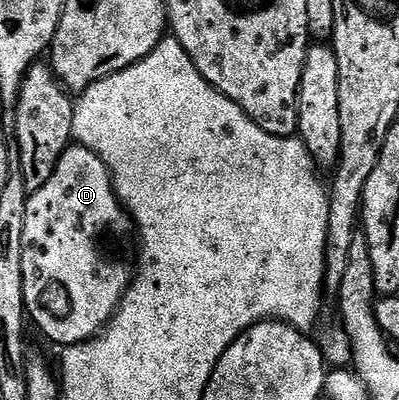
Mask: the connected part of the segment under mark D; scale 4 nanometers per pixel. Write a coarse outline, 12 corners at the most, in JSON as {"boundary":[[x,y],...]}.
{"boundary":[[74,143],[23,226],[28,315],[92,340],[135,275],[109,168]]}

